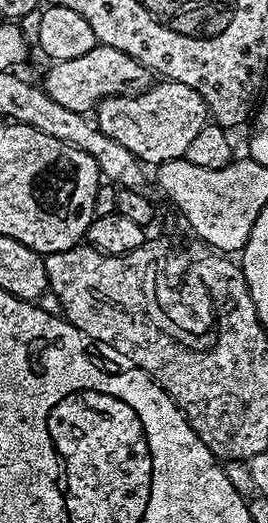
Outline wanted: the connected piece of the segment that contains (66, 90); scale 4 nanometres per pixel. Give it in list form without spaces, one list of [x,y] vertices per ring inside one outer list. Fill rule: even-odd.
[[[99,43],[86,51],[86,55],[78,55],[78,59],[54,61],[47,67],[48,74],[42,80],[42,87],[50,99],[54,99],[54,103],[62,103],[62,107],[70,107],[70,111],[85,115],[91,114],[94,107],[107,97],[145,93],[154,81],[152,70],[130,59],[126,51],[118,51],[118,47],[106,47]]]

